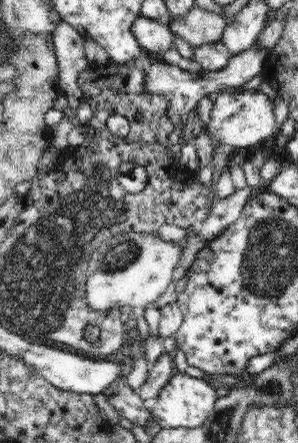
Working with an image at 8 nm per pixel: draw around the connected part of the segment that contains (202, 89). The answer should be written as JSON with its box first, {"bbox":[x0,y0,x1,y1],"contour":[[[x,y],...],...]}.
{"bbox":[145,38,269,129],"contour":[[[257,38],[249,49],[246,49],[246,51],[238,55],[233,55],[222,69],[214,71],[184,71],[166,62],[154,63],[151,65],[149,72],[146,73],[147,75],[145,75],[146,92],[160,94],[168,98],[168,109],[166,113],[172,117],[174,129],[177,129],[178,126],[185,125],[187,113],[195,109],[198,101],[202,97],[208,97],[210,93],[220,94],[227,89],[238,88],[260,75],[262,65],[264,65],[264,62],[268,58],[269,50],[261,47]]]}

